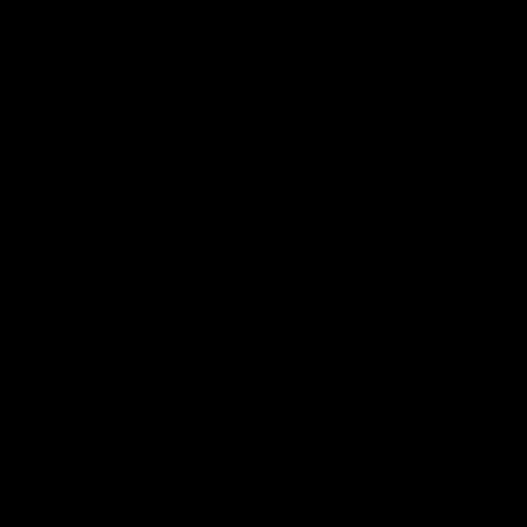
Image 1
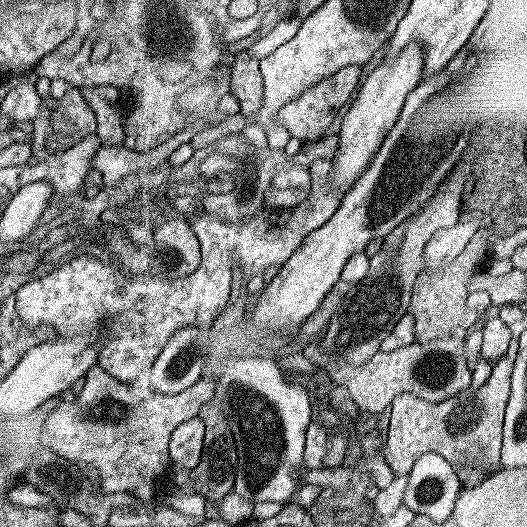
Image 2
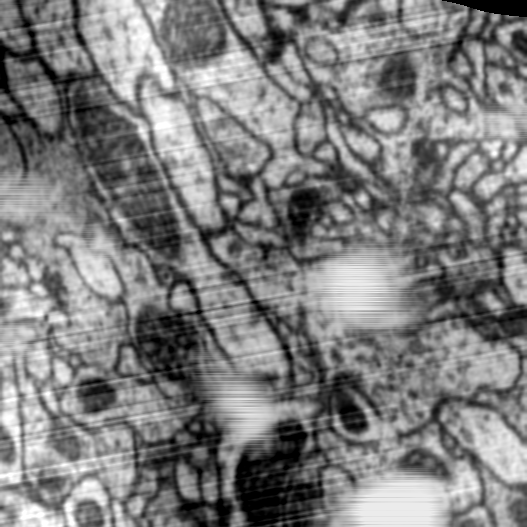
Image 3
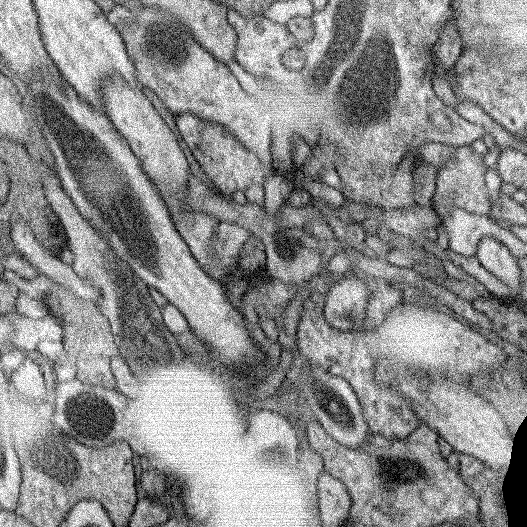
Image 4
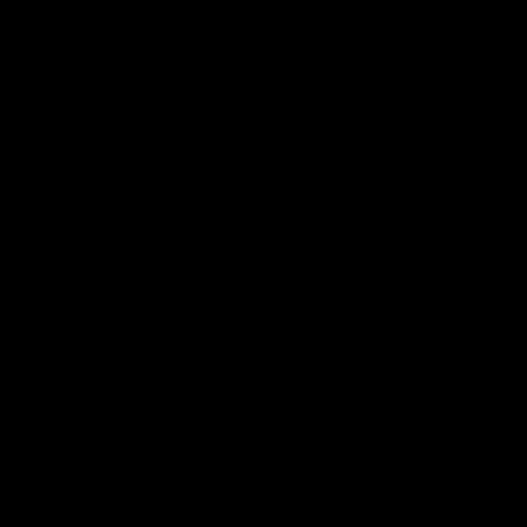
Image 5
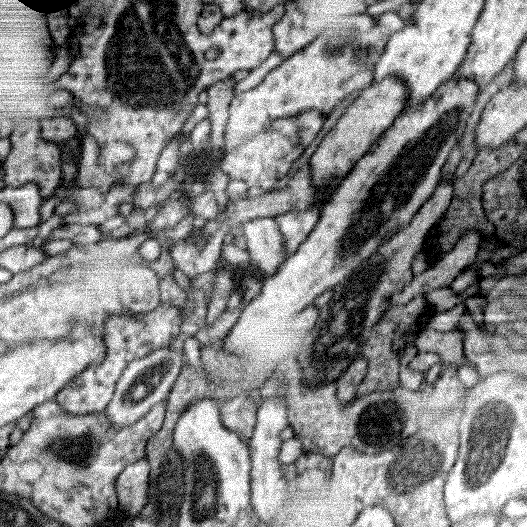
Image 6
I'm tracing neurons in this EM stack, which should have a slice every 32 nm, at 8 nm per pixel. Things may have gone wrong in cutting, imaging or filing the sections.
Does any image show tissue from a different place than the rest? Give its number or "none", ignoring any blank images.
none

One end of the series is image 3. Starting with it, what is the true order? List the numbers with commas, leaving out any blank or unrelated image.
3, 2, 4, 6

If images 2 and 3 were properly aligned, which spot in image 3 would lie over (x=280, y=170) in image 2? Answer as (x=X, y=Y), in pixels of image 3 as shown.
(x=267, y=210)

